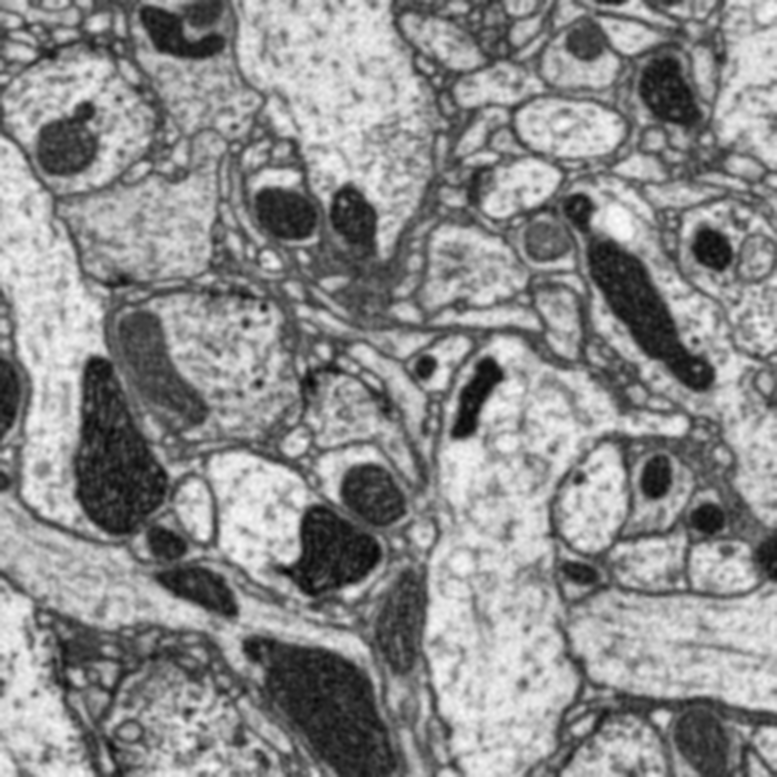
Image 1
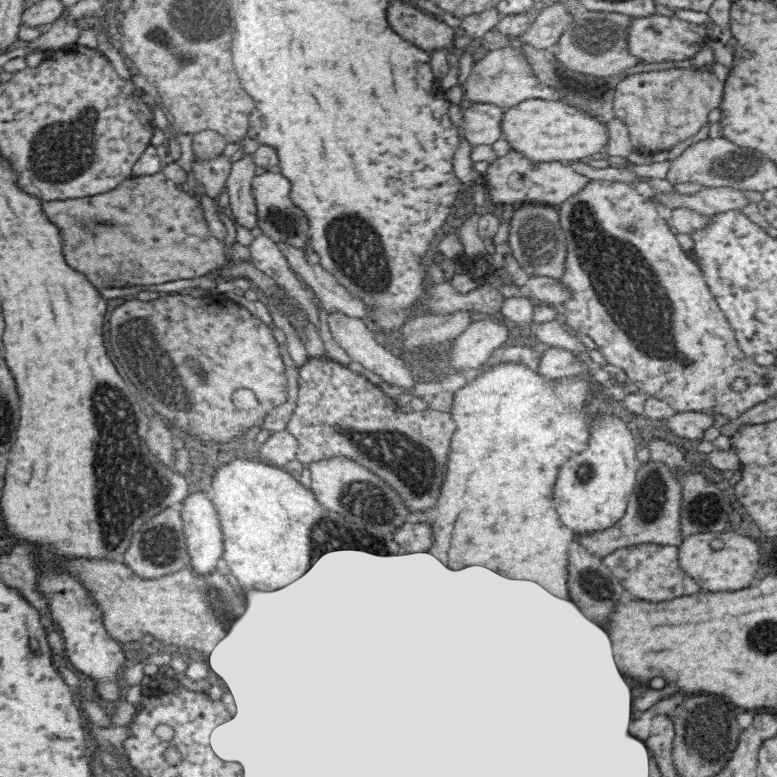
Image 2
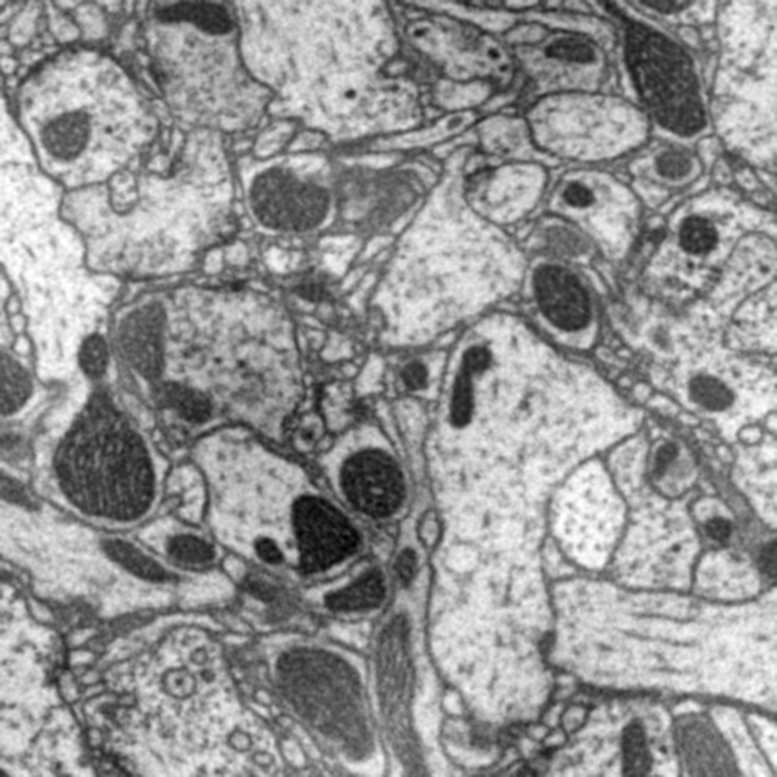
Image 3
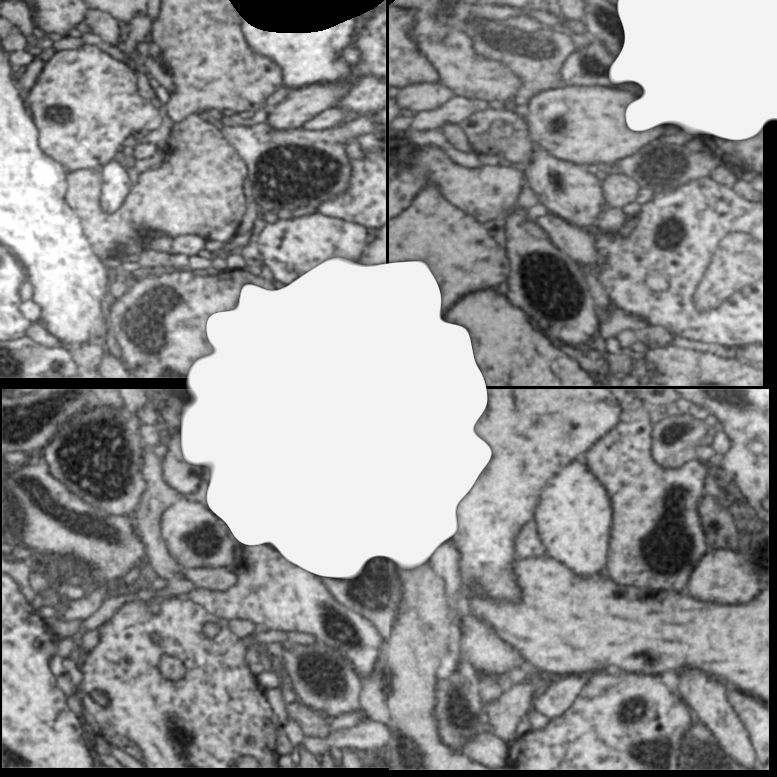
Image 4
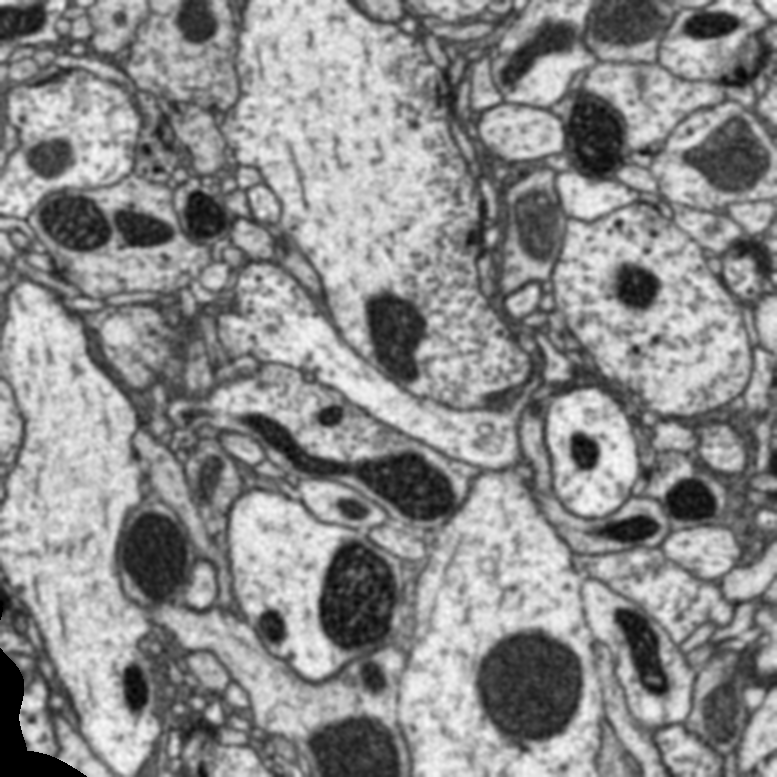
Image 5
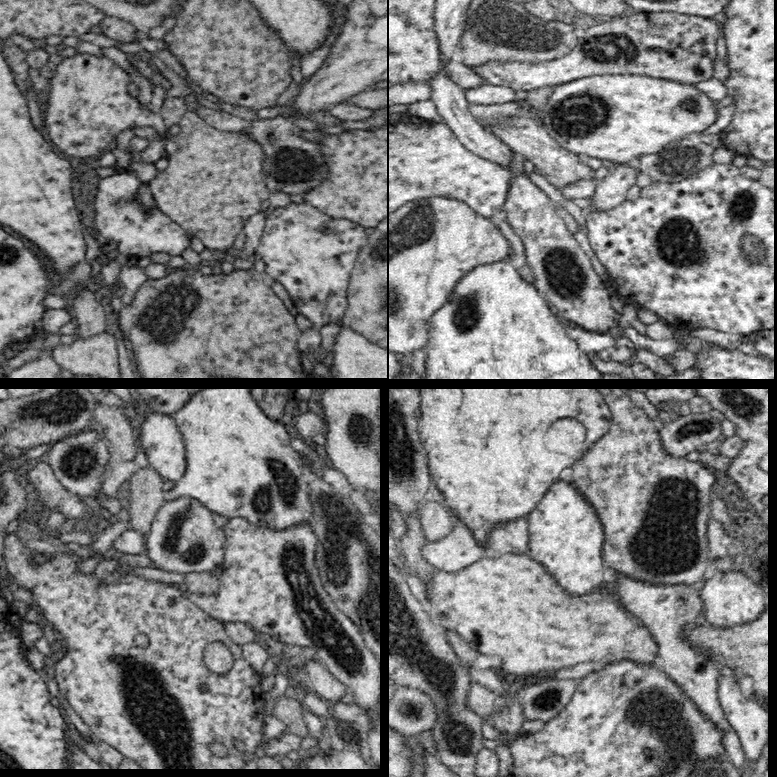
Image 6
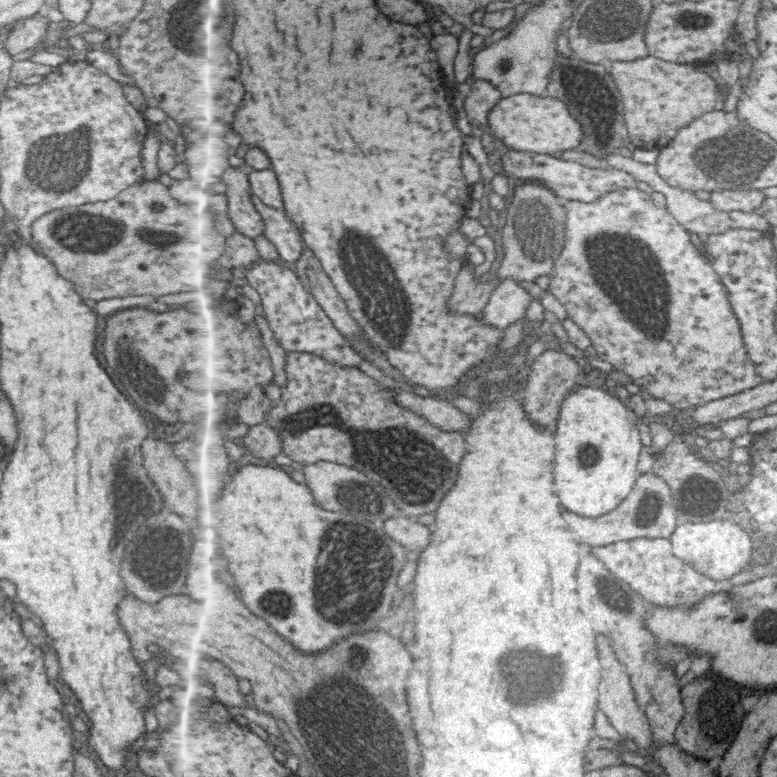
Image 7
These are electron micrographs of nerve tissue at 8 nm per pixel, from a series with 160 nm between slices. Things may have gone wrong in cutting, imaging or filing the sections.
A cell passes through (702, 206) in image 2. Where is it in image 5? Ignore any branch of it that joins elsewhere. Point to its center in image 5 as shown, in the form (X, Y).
(754, 217)

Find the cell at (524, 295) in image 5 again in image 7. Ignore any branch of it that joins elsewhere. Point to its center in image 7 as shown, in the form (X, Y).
(510, 301)

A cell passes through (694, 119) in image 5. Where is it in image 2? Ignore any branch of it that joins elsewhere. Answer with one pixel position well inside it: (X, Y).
(717, 163)

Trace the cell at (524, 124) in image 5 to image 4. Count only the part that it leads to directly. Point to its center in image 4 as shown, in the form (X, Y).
(585, 125)

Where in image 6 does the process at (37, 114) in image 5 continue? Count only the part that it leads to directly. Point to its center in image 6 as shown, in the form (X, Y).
(89, 102)

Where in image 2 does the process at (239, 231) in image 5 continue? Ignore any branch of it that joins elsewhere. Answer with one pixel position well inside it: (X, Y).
(239, 184)

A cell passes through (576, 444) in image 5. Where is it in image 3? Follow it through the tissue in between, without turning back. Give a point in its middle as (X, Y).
(588, 517)

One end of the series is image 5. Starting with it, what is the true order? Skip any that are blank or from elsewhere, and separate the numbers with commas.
5, 7, 2, 1, 3, 4, 6

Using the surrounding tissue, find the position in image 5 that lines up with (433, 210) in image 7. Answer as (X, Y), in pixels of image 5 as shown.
(432, 218)

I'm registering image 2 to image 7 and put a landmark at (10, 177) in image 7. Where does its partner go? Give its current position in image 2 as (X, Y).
(11, 169)

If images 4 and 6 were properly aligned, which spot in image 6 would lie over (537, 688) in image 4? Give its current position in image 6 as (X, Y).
(536, 695)

